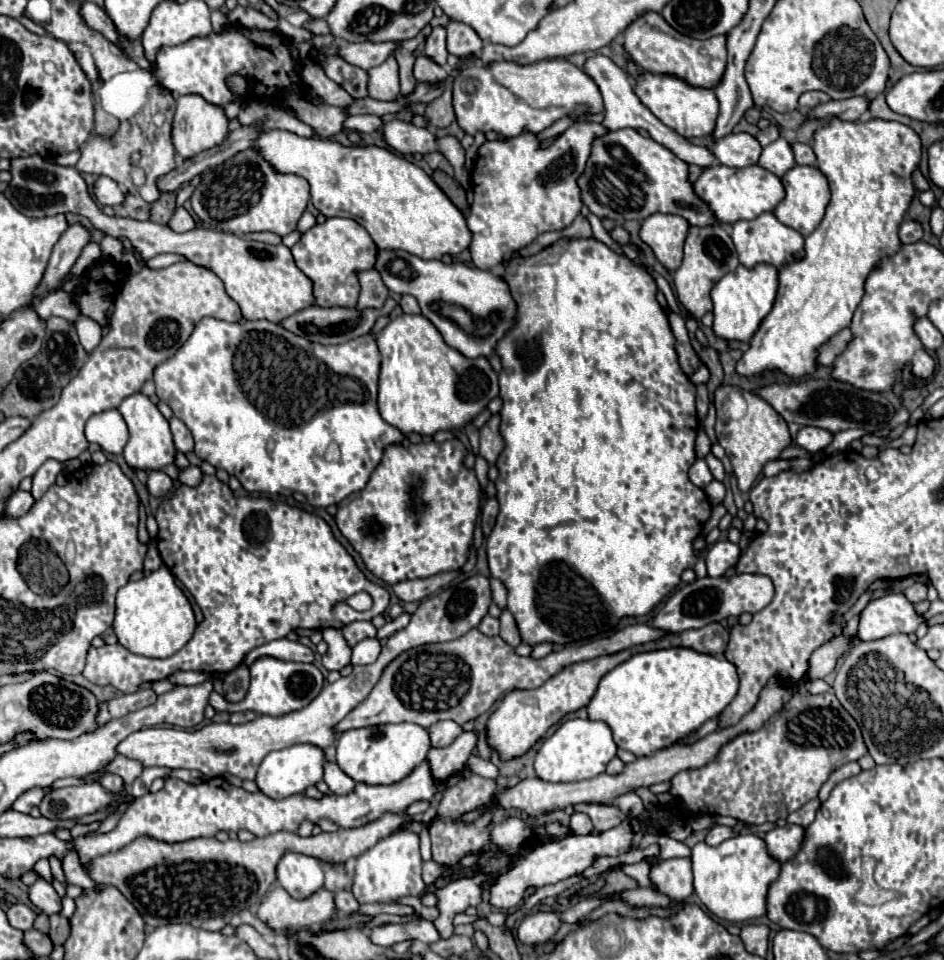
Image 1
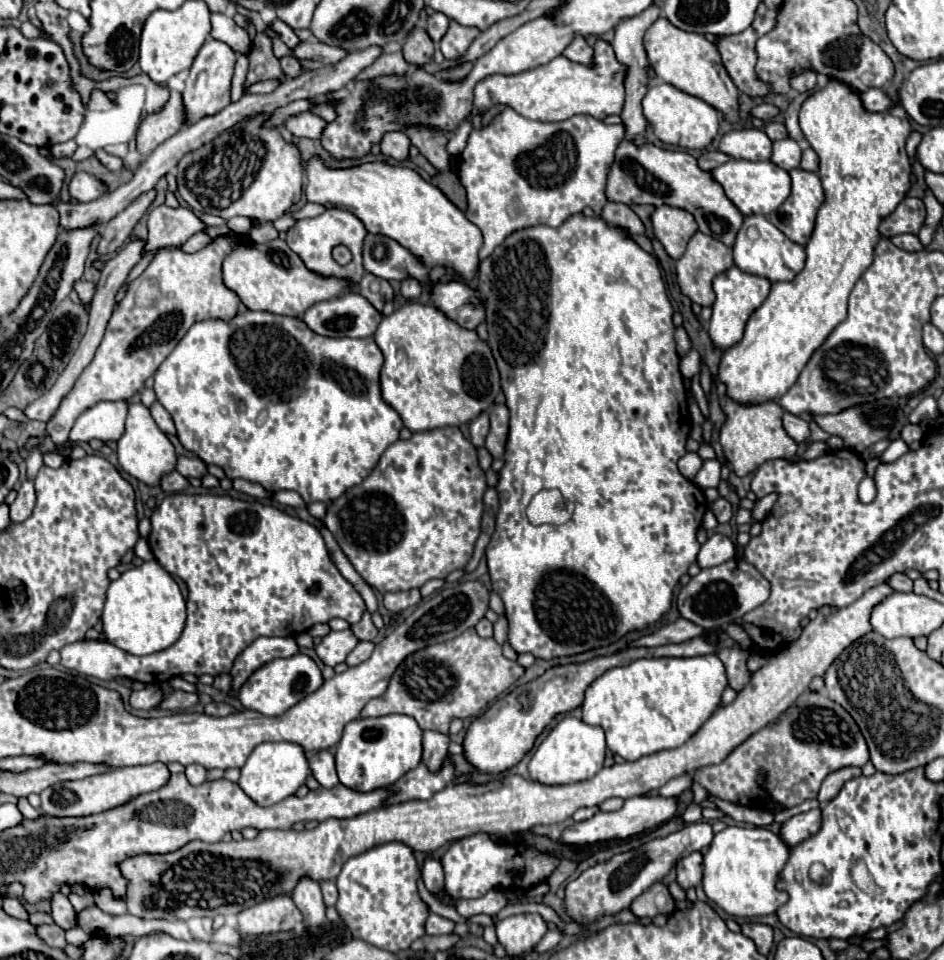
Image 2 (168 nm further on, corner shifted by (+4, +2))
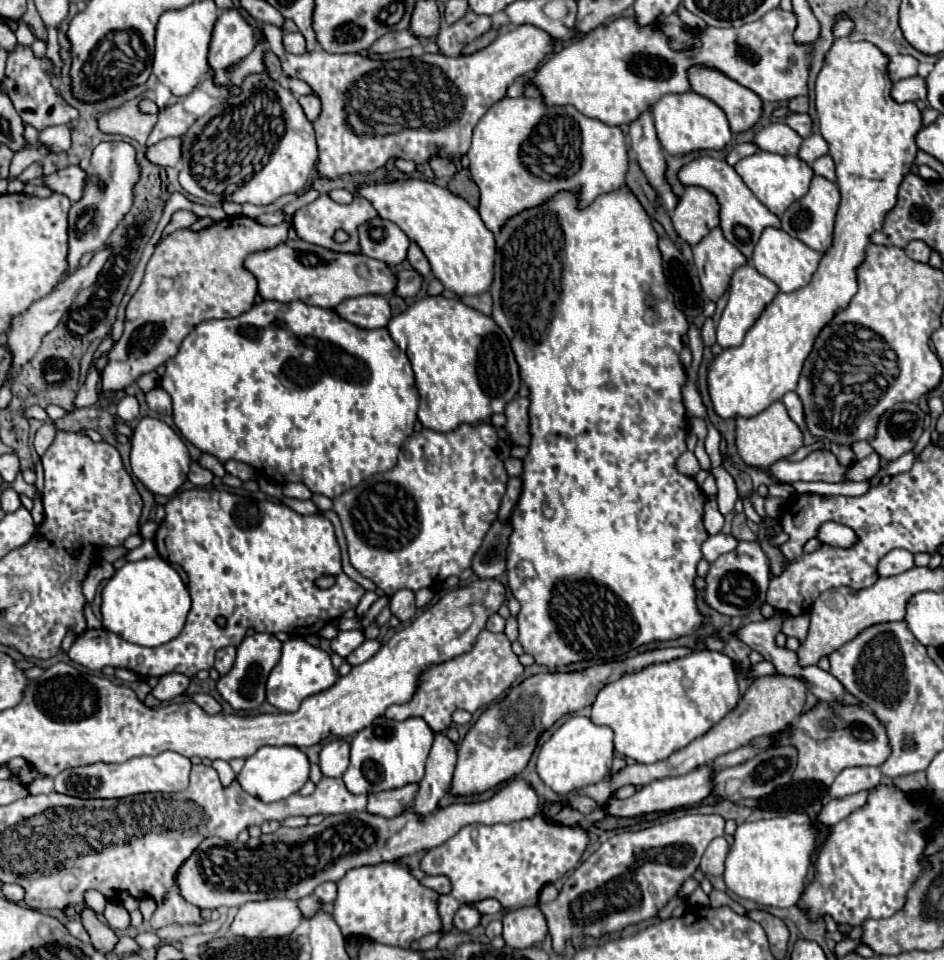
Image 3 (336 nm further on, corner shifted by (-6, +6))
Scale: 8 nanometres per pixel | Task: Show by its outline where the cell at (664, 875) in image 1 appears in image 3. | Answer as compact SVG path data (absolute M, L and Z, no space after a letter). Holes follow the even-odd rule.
M723 836L721 838L715 838L707 846L707 850L705 850L703 858L701 858L701 870L705 874L711 874L711 876L721 876L723 874L723 868L725 868L727 854L729 854L727 840Z

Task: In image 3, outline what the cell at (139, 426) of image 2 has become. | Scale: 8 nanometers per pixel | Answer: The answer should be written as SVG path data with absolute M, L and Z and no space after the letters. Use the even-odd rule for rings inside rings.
M149 416L141 418L131 438L131 470L151 494L159 494L159 496L175 494L181 488L181 484L187 480L189 464L191 458L187 446L175 434L175 430L171 430L165 422L157 418L149 418Z

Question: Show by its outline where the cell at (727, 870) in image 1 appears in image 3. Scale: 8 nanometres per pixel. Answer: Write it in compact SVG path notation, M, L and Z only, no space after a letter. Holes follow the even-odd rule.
M754 810L751 816L737 826L735 842L731 844L731 852L725 860L725 884L741 898L749 898L763 906L777 906L777 908L791 908L797 904L799 896L805 888L807 870L811 864L811 856L815 852L815 838L819 830L815 822L805 812L780 813L767 810Z

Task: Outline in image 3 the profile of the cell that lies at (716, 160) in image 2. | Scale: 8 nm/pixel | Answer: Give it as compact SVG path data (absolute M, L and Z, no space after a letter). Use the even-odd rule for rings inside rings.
M753 142L741 143L729 152L726 161L729 165L735 166L741 158L747 158L747 156L751 156L751 154L755 154L755 152L759 152L759 146L757 146L757 144L753 144Z

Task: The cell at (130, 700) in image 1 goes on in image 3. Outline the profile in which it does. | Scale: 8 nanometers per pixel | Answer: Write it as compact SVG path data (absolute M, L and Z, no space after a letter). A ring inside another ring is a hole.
M165 674L159 678L157 688L153 688L153 696L157 700L173 700L175 696L185 694L189 686L189 678L185 674Z

